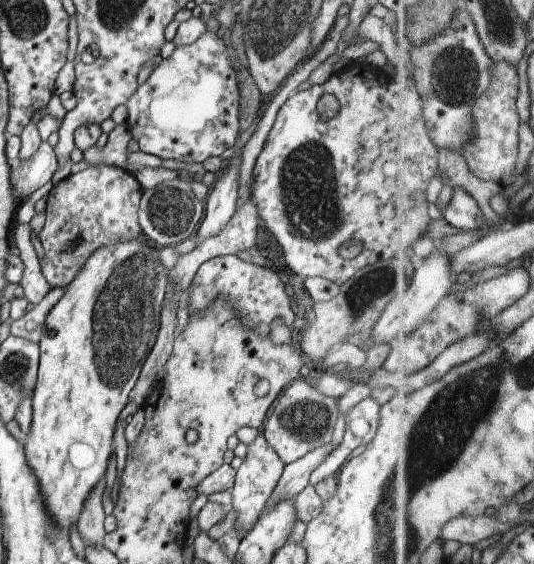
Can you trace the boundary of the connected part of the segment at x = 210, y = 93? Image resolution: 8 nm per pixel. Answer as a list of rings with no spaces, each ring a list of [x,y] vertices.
[[[206,31],[195,43],[176,46],[173,55],[155,67],[151,77],[139,85],[125,105],[129,115],[124,125],[140,145],[140,152],[183,163],[202,164],[205,160],[218,159],[235,145],[240,127],[238,79],[227,59],[224,39]]]

